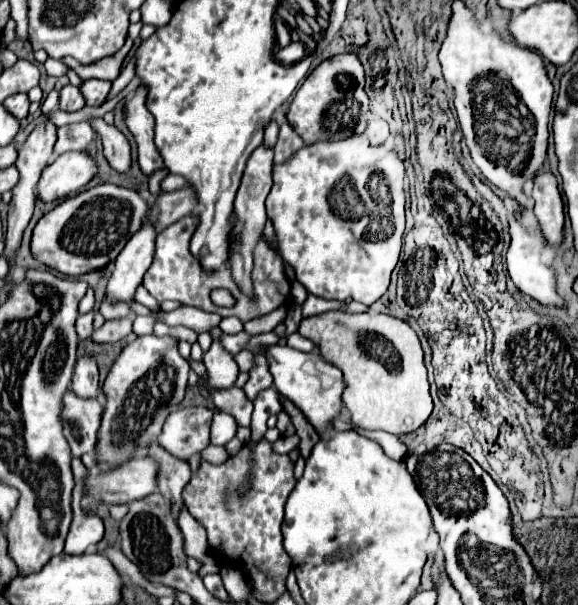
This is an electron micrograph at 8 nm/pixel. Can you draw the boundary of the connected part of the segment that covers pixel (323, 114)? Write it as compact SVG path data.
M354 53L334 55L322 61L298 89L288 109L288 123L306 145L316 141L338 141L366 129L368 97L364 93L364 67Z

